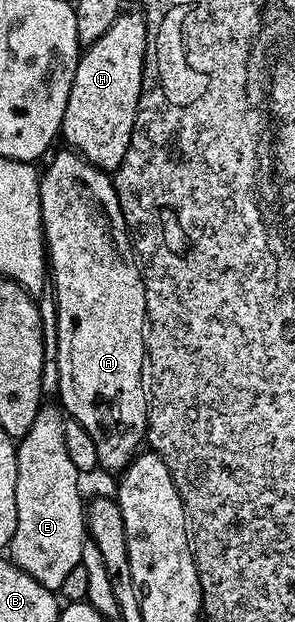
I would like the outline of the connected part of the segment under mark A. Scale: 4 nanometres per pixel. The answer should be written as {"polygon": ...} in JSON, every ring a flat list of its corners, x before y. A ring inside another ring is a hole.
{"polygon":[[64,150,43,171,39,189,47,271,58,309,57,395,64,414,91,433,98,468,102,472,120,473,142,450,149,429,145,277,134,252,131,232,125,225,112,178,100,167,81,158,76,151]]}

